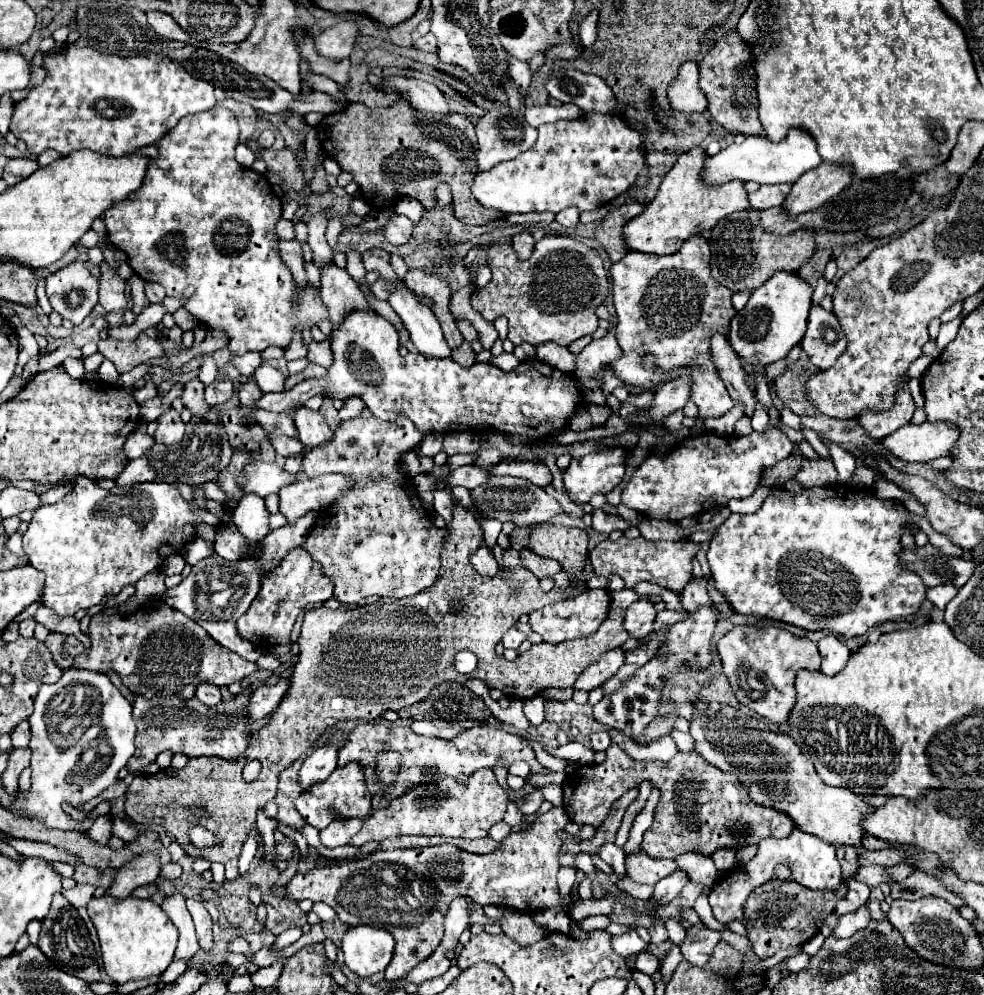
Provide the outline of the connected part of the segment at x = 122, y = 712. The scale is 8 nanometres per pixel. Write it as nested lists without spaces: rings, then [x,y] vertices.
[[[68,669],[60,683],[40,687],[28,723],[32,731],[32,787],[26,795],[20,791],[14,795],[16,809],[22,809],[28,819],[32,813],[34,819],[48,827],[76,831],[80,821],[68,819],[62,803],[78,807],[118,781],[118,771],[134,755],[136,725],[132,705],[112,685],[108,675]]]

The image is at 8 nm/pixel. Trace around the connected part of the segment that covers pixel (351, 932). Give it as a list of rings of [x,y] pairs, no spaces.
[[[350,927],[342,939],[342,953],[348,969],[368,979],[388,967],[394,953],[394,937],[376,927]]]

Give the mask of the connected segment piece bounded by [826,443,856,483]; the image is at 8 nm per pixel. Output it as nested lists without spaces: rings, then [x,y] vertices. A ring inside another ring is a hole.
[[[826,443],[826,447],[830,449],[832,463],[834,463],[836,471],[838,471],[838,481],[840,483],[850,483],[852,477],[854,477],[854,469],[856,469],[856,457],[850,455],[848,451],[844,451],[842,447],[836,447],[834,443],[832,445]]]

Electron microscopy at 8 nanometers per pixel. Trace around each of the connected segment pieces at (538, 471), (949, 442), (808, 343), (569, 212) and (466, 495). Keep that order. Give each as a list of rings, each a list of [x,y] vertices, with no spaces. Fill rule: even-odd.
[[[505,460],[493,465],[490,472],[494,475],[512,476],[528,479],[532,484],[544,487],[551,484],[553,476],[544,463],[516,462]]]
[[[922,423],[904,425],[898,431],[880,439],[880,443],[902,461],[926,463],[944,457],[958,441],[958,427],[952,423]]]
[[[820,305],[810,307],[802,349],[806,351],[810,363],[818,369],[830,369],[846,349],[846,335],[842,333],[836,317]]]
[[[568,207],[568,209],[560,211],[560,215],[556,215],[556,221],[562,227],[576,227],[578,225],[578,217],[580,217],[580,211],[576,211],[576,207]]]
[[[456,486],[451,489],[452,495],[459,505],[466,509],[471,509],[472,499],[470,496],[470,491],[462,486]]]

